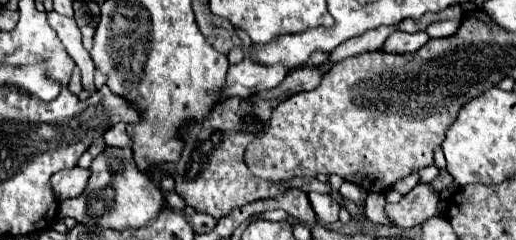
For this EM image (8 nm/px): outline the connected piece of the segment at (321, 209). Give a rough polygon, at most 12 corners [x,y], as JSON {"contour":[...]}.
{"contour":[[309,193],[309,201],[323,223],[339,219],[341,205],[329,195]]}

